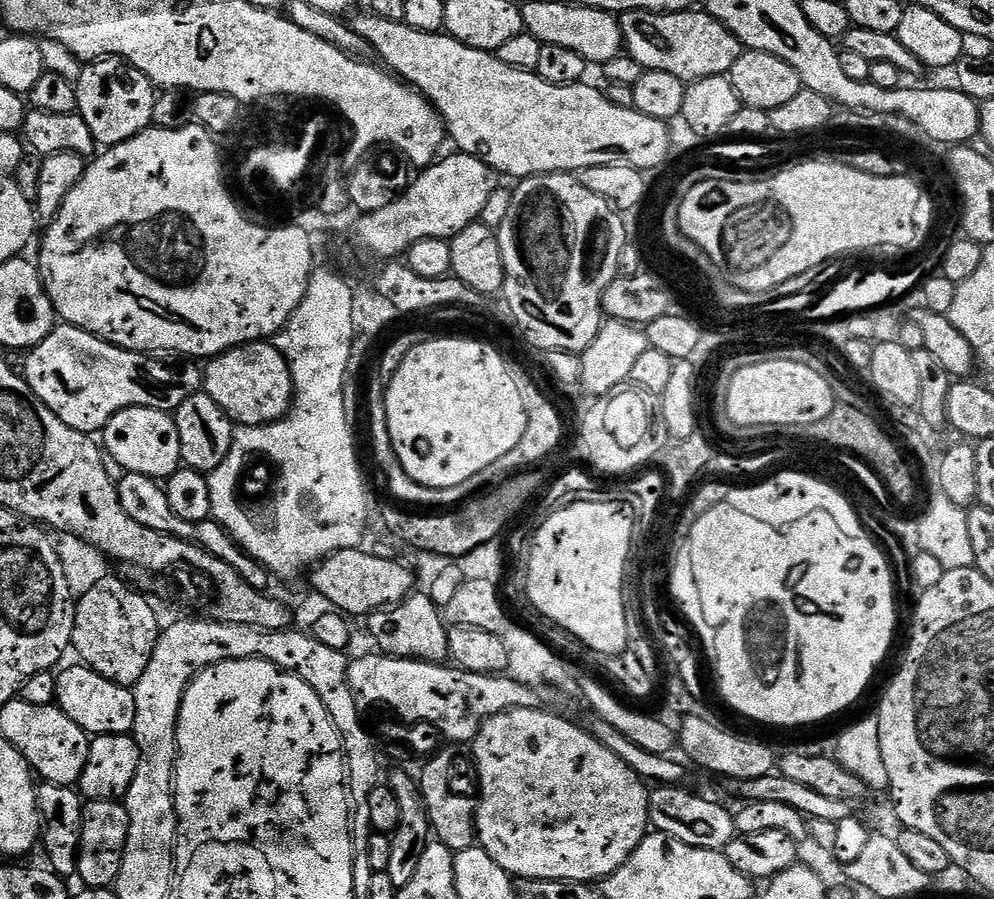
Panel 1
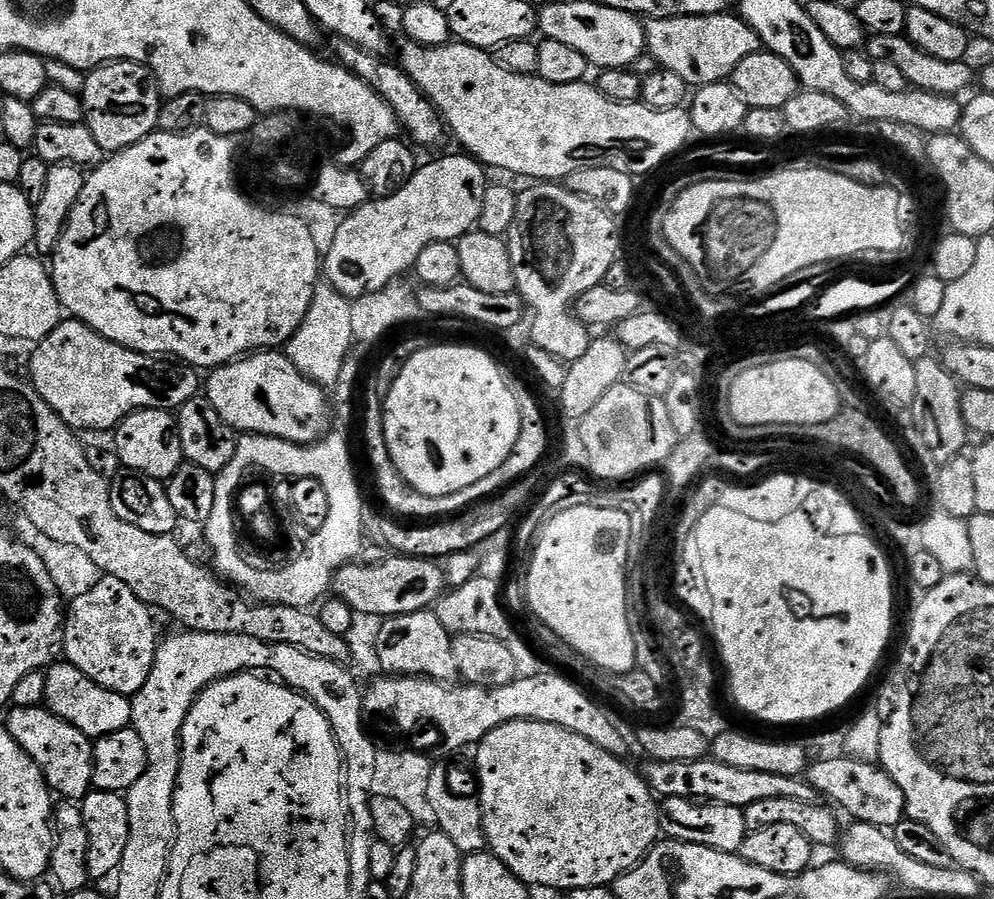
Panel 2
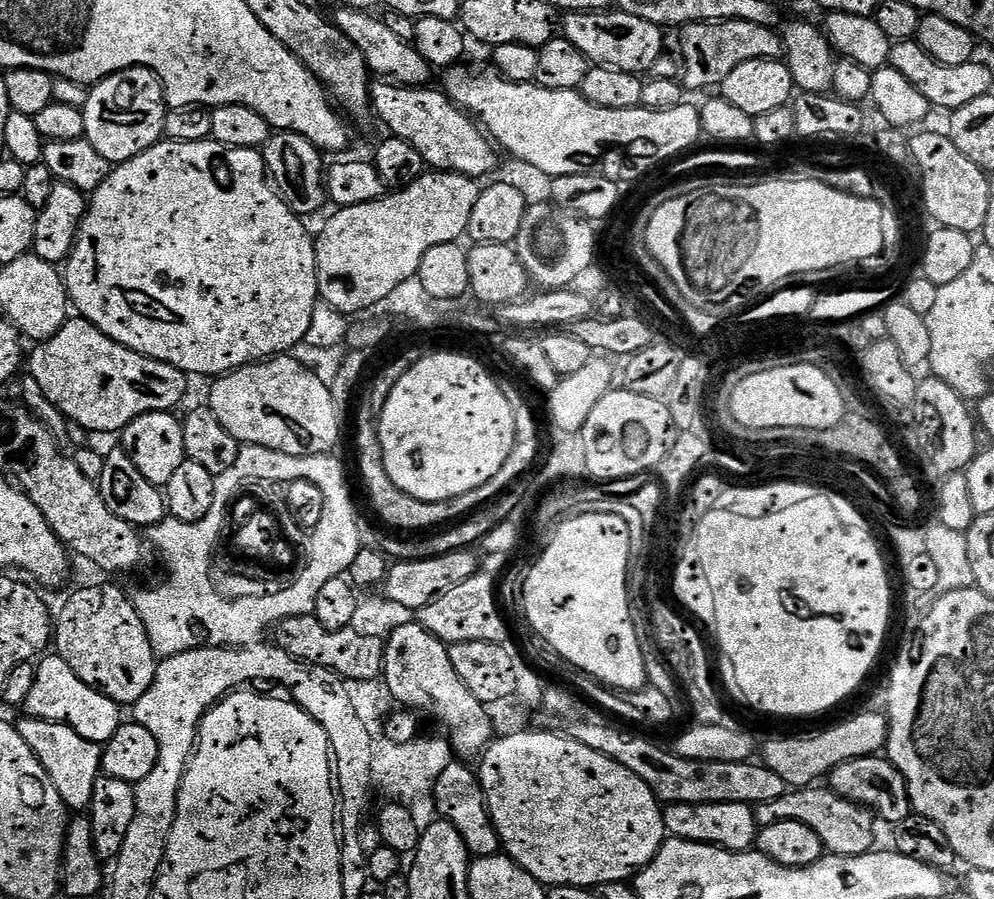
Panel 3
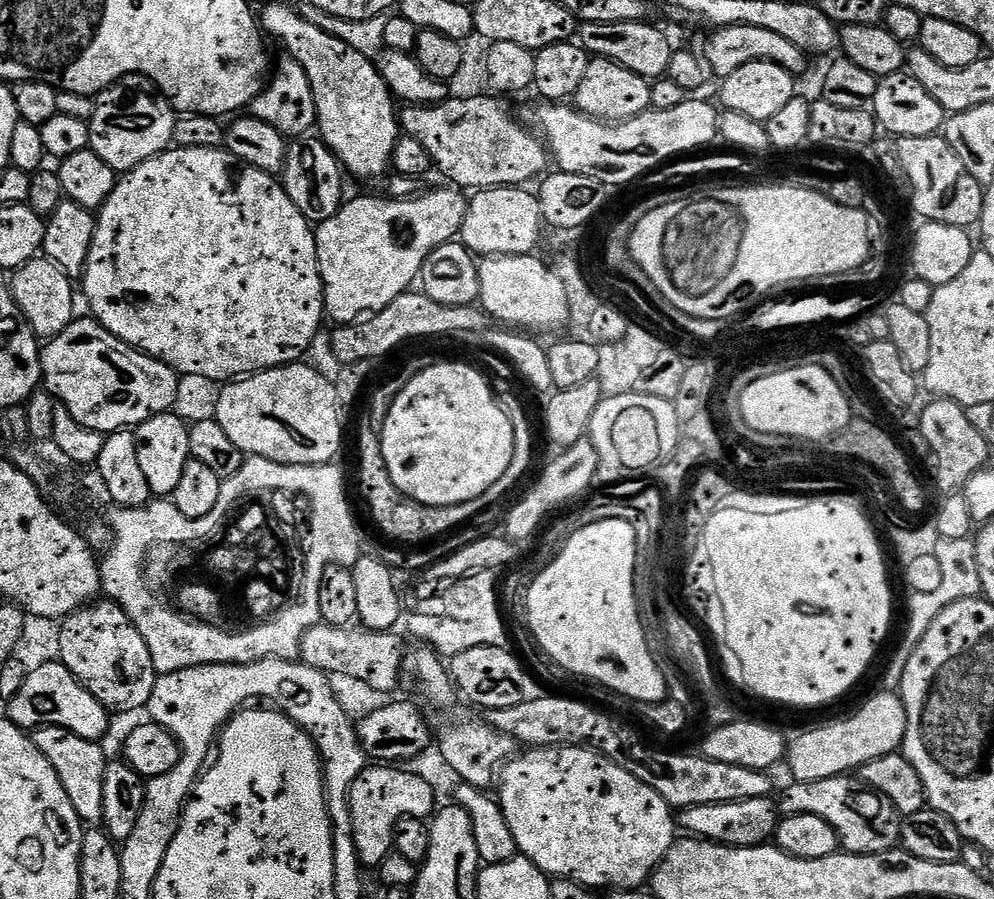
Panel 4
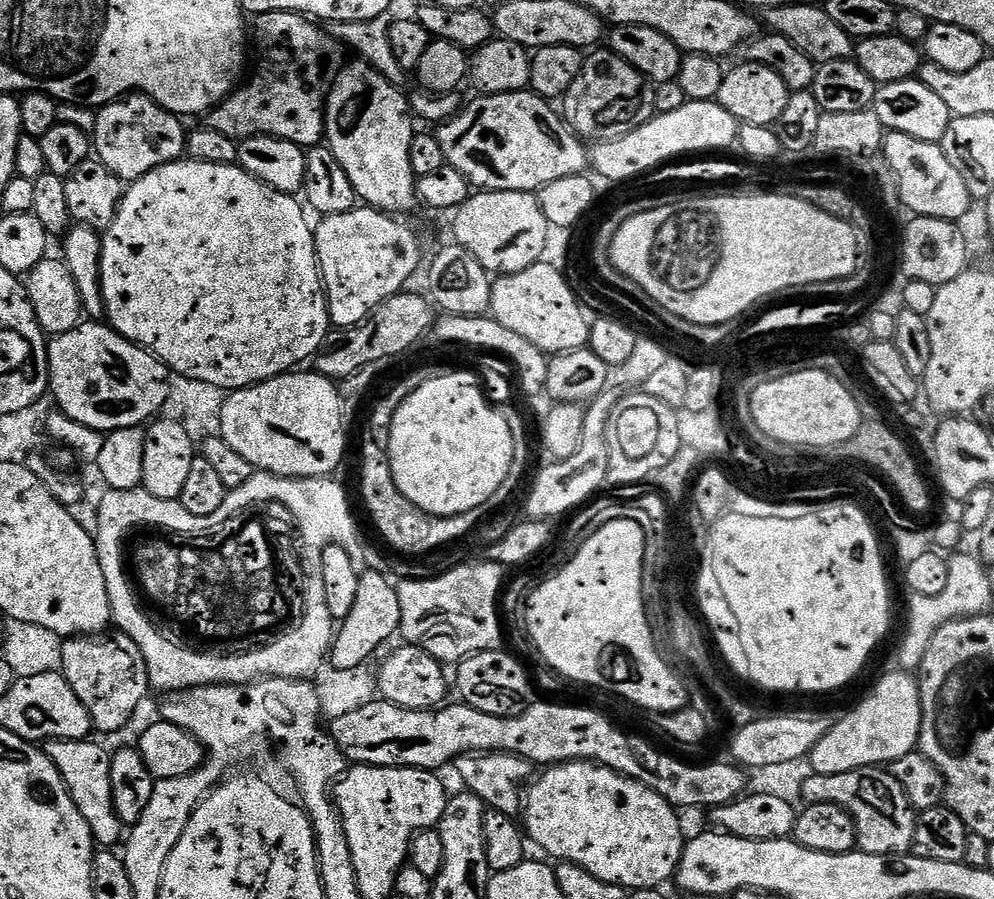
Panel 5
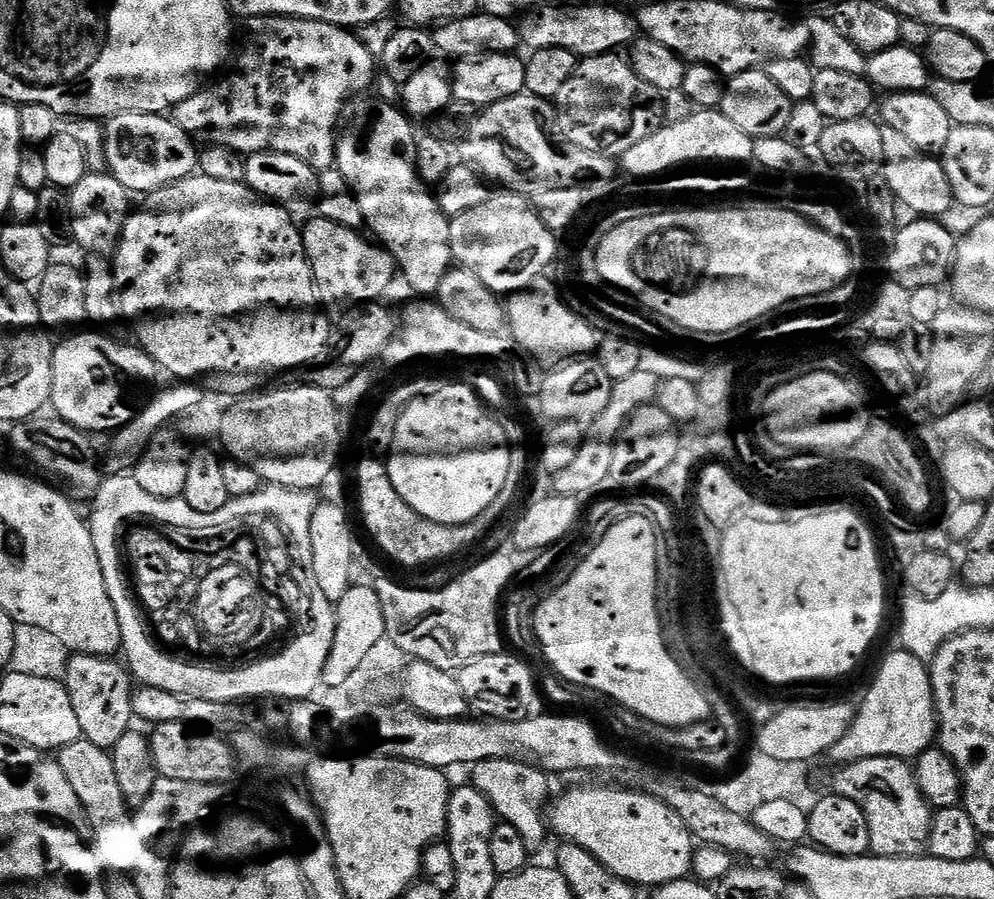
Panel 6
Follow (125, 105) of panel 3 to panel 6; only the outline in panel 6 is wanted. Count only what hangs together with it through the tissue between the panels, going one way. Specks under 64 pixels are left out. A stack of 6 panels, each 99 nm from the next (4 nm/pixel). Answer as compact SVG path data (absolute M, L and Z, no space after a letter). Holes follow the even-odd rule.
M123 112L111 117L103 125L104 130L104 161L107 171L112 173L122 186L126 186L129 194L147 194L157 192L168 184L174 183L187 176L193 175L198 168L198 148L193 137L189 136L182 126L176 124L175 119L158 112Z

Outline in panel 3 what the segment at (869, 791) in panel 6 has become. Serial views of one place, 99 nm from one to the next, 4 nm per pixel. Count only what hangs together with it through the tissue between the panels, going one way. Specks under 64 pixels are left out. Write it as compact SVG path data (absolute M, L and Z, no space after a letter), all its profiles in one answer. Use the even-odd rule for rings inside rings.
M809 786L789 790L782 798L778 798L774 802L755 805L754 811L757 825L760 826L774 822L802 822L806 826L810 826L810 830L814 830L814 834L818 834L818 838L822 838L825 853L833 856L861 856L873 851L875 845L872 843L876 840L877 817L863 804L856 804L853 800L841 800L828 786Z

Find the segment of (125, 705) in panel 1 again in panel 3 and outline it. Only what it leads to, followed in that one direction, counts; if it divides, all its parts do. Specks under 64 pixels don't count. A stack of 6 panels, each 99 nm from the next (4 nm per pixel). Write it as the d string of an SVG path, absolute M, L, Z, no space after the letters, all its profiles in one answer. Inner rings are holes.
M55 654L45 655L36 664L34 687L22 708L23 711L28 711L25 713L33 720L65 724L82 734L82 738L101 746L114 738L122 723L121 705L115 704L106 694L86 686L86 682L82 682L82 678L78 678L78 674L74 674L74 670L66 666L64 659Z

